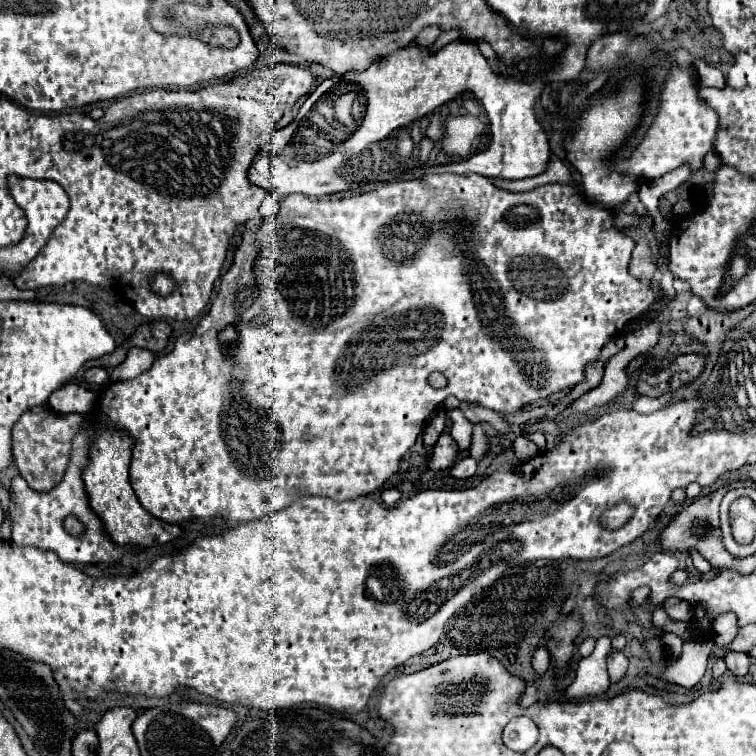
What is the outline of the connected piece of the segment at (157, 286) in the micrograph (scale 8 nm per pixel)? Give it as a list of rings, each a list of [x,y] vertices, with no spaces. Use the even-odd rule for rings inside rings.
[[[158,274],[156,276],[156,280],[152,282],[152,290],[156,290],[158,294],[168,294],[168,292],[172,292],[174,290],[174,282],[168,278],[168,276],[164,276],[164,274]]]

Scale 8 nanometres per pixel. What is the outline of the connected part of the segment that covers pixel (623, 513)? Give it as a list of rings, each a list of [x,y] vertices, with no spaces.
[[[618,504],[618,506],[610,508],[608,512],[604,512],[602,524],[606,528],[620,528],[630,516],[632,516],[632,508],[628,504]]]

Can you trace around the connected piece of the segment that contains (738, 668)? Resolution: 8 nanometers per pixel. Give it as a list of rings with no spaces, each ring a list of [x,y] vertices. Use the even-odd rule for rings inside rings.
[[[730,650],[730,652],[724,654],[724,660],[726,660],[728,670],[730,670],[736,678],[742,678],[742,676],[748,674],[748,666],[750,666],[748,654],[744,654],[744,652],[732,652],[732,650]]]

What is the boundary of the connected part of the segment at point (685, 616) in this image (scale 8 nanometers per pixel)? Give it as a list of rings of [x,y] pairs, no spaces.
[[[668,598],[664,602],[664,610],[668,612],[668,616],[672,620],[690,620],[692,618],[692,610],[690,606],[684,606],[684,604],[672,604],[672,598]]]

